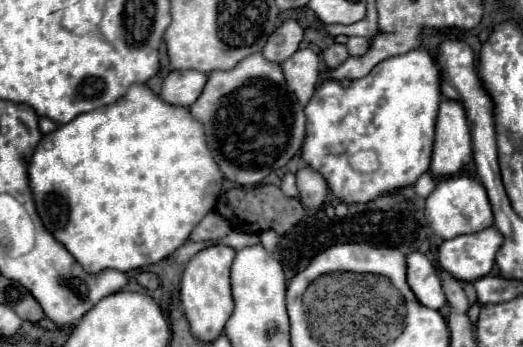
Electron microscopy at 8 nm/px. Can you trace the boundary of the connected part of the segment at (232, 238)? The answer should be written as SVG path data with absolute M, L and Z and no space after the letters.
M233 231L233 233L229 233L225 239L221 239L221 241L213 241L213 243L225 243L225 245L229 245L229 247L233 247L233 249L243 249L243 247L249 247L249 245L255 245L255 243L259 243L259 233L255 235L255 233L241 233L241 231Z

